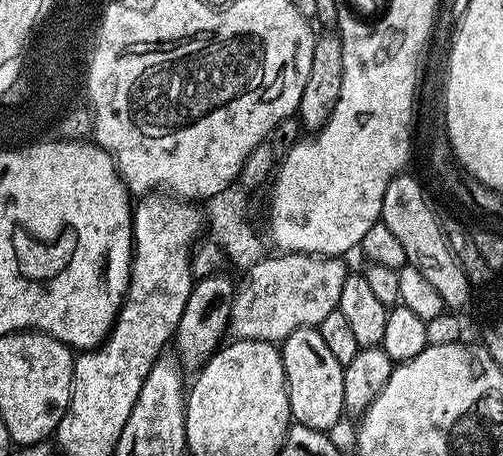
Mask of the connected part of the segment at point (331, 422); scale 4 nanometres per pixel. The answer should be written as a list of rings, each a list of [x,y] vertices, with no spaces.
[[[319,328],[295,329],[279,346],[282,367],[284,368],[284,382],[288,392],[288,402],[292,412],[292,421],[302,427],[310,427],[319,433],[328,433],[340,421],[340,416],[345,416],[344,396],[342,383],[344,382],[344,366],[334,359],[330,347],[322,340]]]

